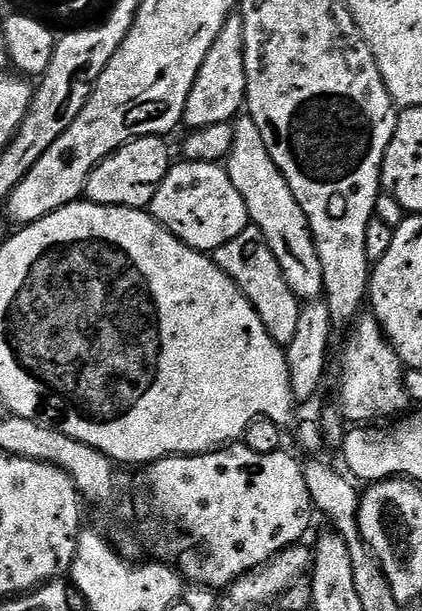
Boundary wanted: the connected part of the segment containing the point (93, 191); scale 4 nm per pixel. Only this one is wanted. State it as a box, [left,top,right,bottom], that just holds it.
[84,136,170,210]

